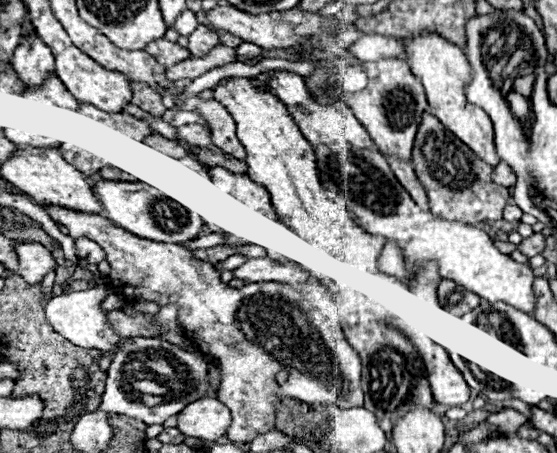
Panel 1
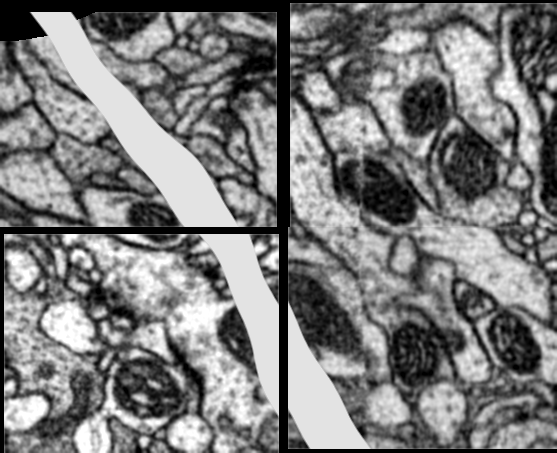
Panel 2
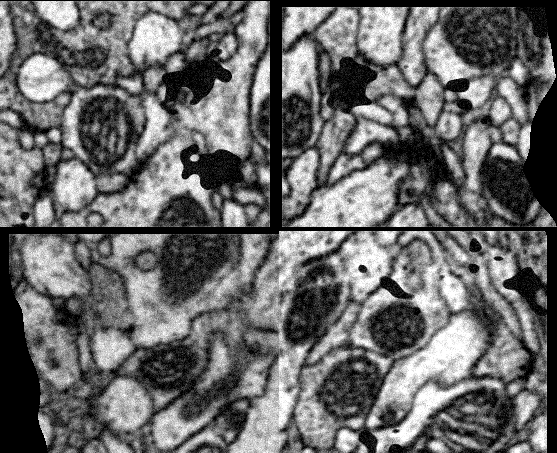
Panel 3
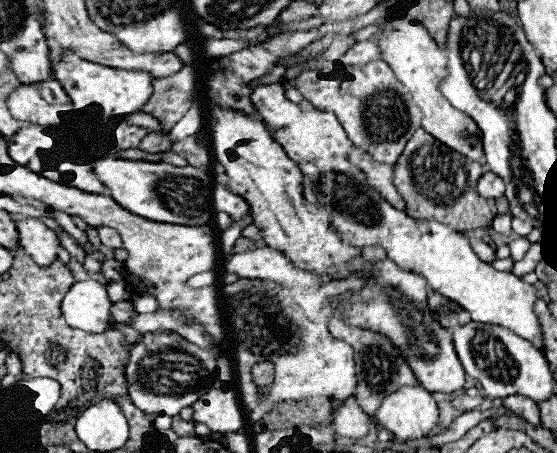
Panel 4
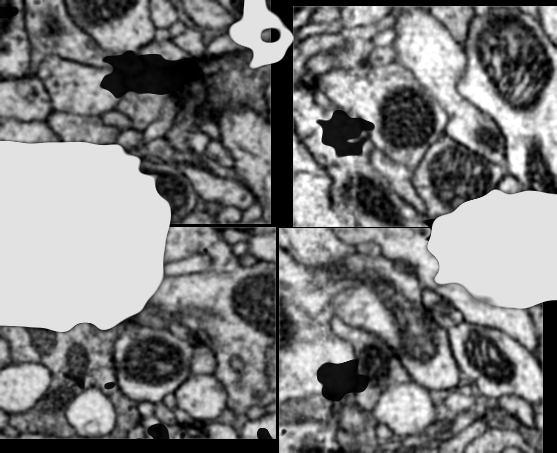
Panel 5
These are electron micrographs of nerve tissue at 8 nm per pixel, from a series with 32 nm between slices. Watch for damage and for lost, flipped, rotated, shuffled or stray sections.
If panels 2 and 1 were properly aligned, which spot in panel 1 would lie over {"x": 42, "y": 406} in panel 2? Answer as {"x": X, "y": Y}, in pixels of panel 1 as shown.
{"x": 37, "y": 405}

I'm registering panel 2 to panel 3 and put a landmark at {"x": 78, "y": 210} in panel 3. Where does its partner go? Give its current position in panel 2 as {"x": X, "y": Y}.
{"x": 211, "y": 435}

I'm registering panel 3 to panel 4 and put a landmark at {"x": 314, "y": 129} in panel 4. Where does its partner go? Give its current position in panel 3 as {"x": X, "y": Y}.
{"x": 374, "y": 261}

